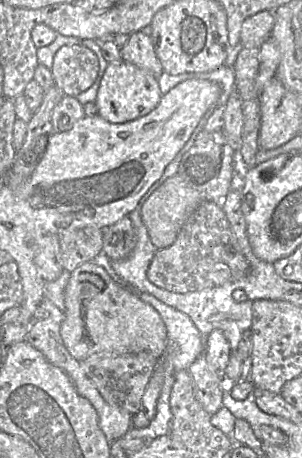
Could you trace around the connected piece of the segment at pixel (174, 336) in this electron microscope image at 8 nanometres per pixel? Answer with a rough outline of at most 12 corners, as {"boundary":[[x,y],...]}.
{"boundary":[[149,293],[166,327],[159,365],[188,370],[205,352],[205,337],[185,313]]}

